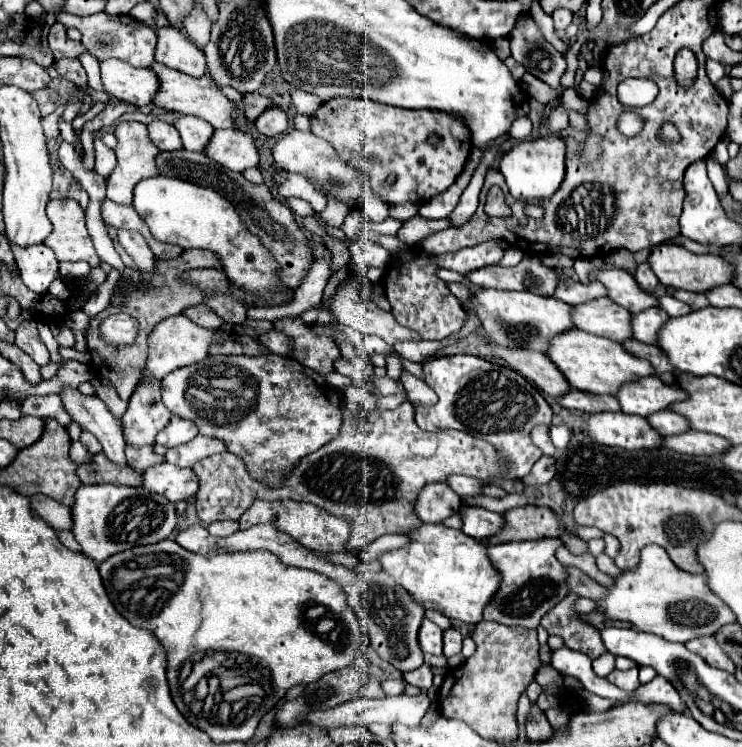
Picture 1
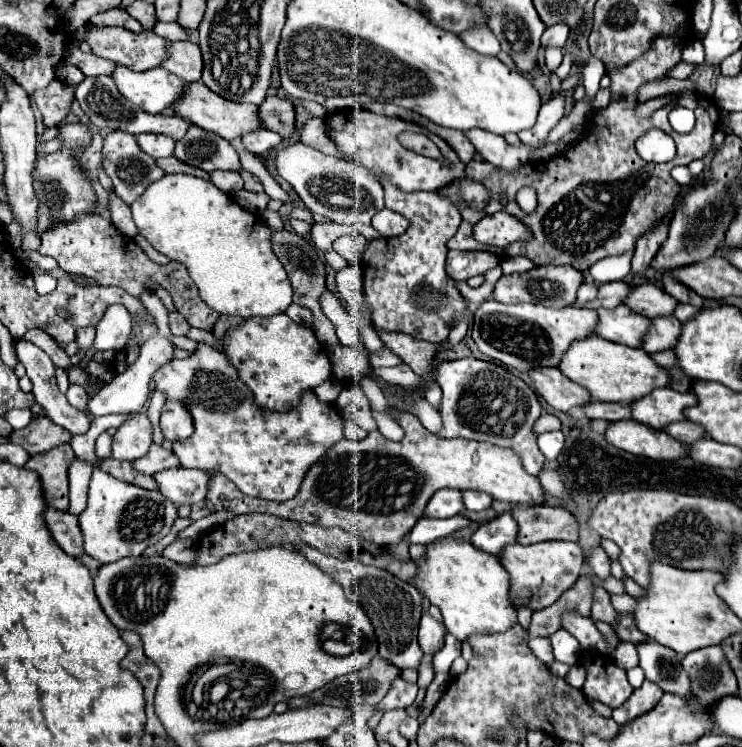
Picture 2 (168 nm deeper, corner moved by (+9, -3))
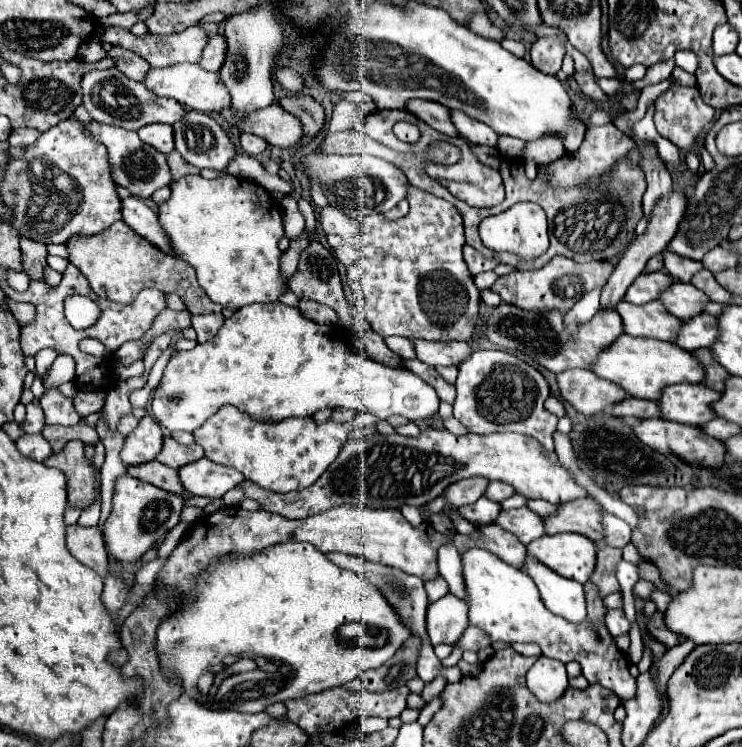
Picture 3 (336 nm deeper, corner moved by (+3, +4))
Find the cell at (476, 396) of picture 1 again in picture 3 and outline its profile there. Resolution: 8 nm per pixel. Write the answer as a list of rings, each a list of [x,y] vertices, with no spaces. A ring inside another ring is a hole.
[[[474,351],[468,361],[458,367],[454,417],[472,433],[522,433],[542,443],[546,451],[554,451],[552,433],[558,417],[544,409],[550,385],[544,375],[526,361],[506,351]]]

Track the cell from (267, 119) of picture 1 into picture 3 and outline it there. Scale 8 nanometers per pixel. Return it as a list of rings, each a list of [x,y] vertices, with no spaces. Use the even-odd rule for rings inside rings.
[[[244,133],[244,135],[240,137],[240,147],[242,147],[242,151],[246,151],[248,155],[256,157],[256,155],[260,155],[260,153],[268,147],[268,143],[262,141],[262,139],[256,137],[256,135],[248,135],[248,133]]]

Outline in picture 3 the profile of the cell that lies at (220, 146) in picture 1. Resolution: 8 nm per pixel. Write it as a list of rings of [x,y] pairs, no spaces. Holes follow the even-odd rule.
[[[186,111],[184,117],[180,121],[174,123],[174,143],[176,143],[176,151],[194,167],[198,169],[224,169],[230,159],[234,157],[234,145],[228,139],[228,133],[220,127],[220,123],[216,119],[212,119],[206,113],[198,113],[198,111]]]

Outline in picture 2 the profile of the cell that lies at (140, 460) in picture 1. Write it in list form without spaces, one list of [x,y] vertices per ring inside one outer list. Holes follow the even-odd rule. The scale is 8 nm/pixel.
[[[152,444],[152,448],[148,450],[146,456],[138,458],[132,462],[132,466],[142,472],[142,474],[154,474],[154,472],[160,472],[160,470],[166,470],[166,468],[174,468],[174,466],[180,466],[180,460],[176,458],[176,454],[164,450],[162,446],[158,444]]]

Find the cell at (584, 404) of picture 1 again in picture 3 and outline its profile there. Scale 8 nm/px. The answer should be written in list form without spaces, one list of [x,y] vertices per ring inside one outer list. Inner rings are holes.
[[[630,397],[626,401],[620,401],[612,407],[612,413],[616,417],[638,417],[638,419],[650,419],[660,417],[660,405],[658,401],[646,401],[638,397]]]

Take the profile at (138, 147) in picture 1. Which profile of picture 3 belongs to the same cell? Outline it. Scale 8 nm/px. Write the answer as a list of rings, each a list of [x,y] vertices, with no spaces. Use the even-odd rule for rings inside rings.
[[[96,121],[84,123],[84,131],[88,137],[92,137],[94,141],[100,141],[102,145],[106,145],[108,155],[110,155],[110,167],[112,167],[112,179],[126,187],[134,197],[140,199],[148,199],[152,197],[152,193],[160,187],[170,185],[170,169],[166,163],[166,155],[158,153],[156,149],[150,149],[150,145],[146,145],[144,141],[140,141],[136,131],[126,131],[122,127],[108,127],[108,125],[98,125]]]

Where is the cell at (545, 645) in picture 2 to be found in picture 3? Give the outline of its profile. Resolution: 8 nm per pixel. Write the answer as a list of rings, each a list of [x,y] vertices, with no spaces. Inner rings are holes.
[[[468,549],[462,555],[464,563],[464,581],[468,591],[468,607],[470,607],[470,625],[478,625],[490,635],[490,641],[506,641],[506,643],[538,643],[542,655],[558,659],[562,663],[578,661],[582,665],[582,675],[588,683],[598,683],[610,691],[614,691],[622,701],[634,697],[636,679],[628,673],[626,655],[616,647],[614,637],[610,637],[604,627],[604,615],[608,607],[598,593],[598,587],[590,581],[584,583],[586,609],[588,617],[584,623],[570,623],[550,613],[542,603],[536,583],[520,569],[506,565],[500,557],[486,549]],[[594,621],[600,621],[594,633]]]

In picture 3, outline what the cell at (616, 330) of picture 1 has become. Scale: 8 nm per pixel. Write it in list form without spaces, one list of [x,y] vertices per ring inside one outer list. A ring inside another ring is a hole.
[[[650,301],[646,305],[618,303],[616,311],[624,321],[624,329],[632,337],[650,337],[660,341],[674,341],[682,327],[682,319],[666,311],[662,301]]]

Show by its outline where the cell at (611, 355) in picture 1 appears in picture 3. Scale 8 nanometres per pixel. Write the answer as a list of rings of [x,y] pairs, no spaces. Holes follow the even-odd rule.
[[[620,335],[616,343],[612,343],[606,351],[602,351],[602,355],[598,355],[596,365],[592,365],[592,371],[602,379],[608,379],[608,381],[620,385],[632,397],[654,399],[654,401],[662,395],[662,391],[668,385],[702,383],[702,379],[704,379],[702,365],[686,349],[682,349],[674,343],[666,343],[666,341],[658,341],[658,339],[642,339],[642,337],[636,339],[630,335]]]

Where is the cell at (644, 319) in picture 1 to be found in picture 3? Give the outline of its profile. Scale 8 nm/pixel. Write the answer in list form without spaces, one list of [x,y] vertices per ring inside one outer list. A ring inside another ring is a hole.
[[[702,313],[684,321],[684,327],[678,333],[676,345],[686,351],[696,351],[700,347],[712,347],[714,339],[718,339],[718,321],[714,315]]]

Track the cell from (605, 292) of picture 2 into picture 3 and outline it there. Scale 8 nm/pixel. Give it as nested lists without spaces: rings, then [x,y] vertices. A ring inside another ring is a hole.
[[[642,273],[636,277],[634,285],[630,285],[624,301],[628,303],[636,303],[636,305],[644,305],[650,303],[654,299],[658,299],[662,295],[664,289],[668,289],[672,285],[672,277],[668,273]]]

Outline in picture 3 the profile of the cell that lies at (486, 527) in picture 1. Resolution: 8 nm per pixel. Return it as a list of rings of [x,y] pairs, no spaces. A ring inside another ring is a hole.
[[[528,507],[502,511],[500,517],[496,519],[496,523],[502,525],[502,529],[514,533],[524,545],[528,545],[530,541],[546,535],[544,519],[538,513],[534,513],[532,509],[528,509]]]

